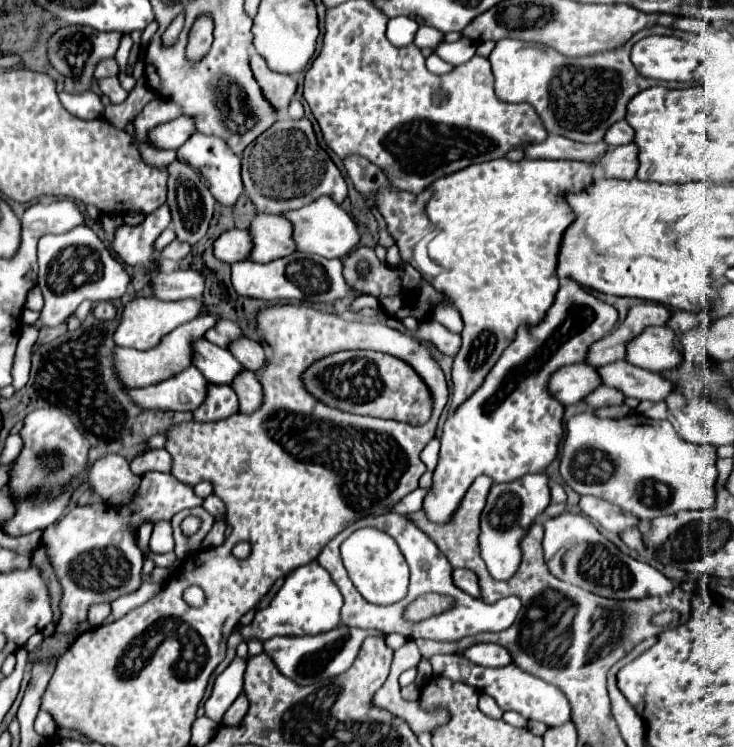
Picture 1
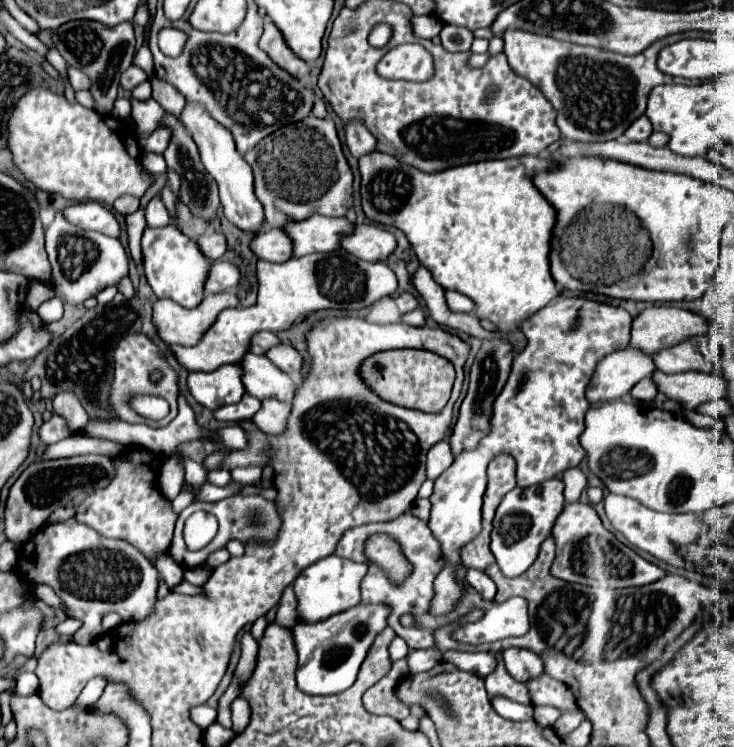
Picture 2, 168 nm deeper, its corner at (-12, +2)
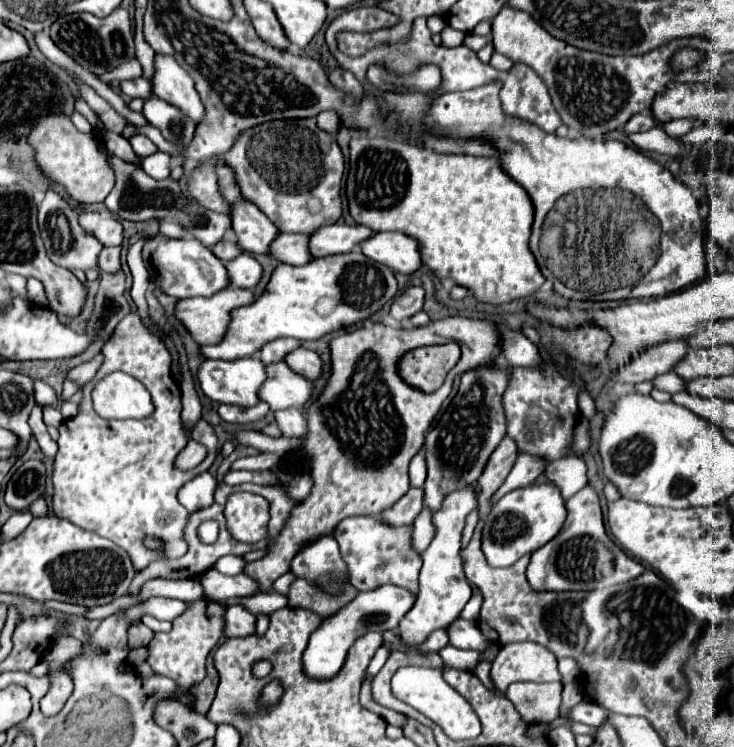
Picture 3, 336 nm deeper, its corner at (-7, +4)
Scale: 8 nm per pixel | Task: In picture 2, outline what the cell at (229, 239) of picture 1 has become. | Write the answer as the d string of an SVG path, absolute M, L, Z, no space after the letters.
M272 228L268 232L256 234L250 248L254 254L268 262L286 262L292 258L292 238L282 228Z

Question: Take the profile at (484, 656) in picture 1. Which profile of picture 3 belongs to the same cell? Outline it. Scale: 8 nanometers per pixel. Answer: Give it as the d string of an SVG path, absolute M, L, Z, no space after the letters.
M535 642L501 646L493 666L491 680L505 692L513 682L559 682L555 656Z

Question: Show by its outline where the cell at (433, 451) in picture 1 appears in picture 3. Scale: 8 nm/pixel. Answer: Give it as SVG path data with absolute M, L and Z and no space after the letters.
M423 448L413 456L411 466L409 466L409 478L411 478L411 486L423 486L425 476L427 476L427 464L423 462Z

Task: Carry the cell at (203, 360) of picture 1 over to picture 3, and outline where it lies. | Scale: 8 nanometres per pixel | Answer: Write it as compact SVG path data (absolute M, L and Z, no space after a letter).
M273 362L267 366L267 382L259 390L259 398L271 406L271 410L283 410L289 406L303 406L311 396L311 382L293 372L285 362Z

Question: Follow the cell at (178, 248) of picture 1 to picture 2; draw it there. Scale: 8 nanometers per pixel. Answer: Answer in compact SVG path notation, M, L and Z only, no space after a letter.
M218 232L204 234L198 240L198 244L200 244L200 250L208 256L208 260L218 260L226 252L226 238L224 238L224 234L218 234Z

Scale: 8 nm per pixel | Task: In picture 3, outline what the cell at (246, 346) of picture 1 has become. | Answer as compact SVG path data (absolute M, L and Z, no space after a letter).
M299 348L299 350L293 350L291 354L287 354L287 358L283 358L285 364L295 370L297 374L303 374L305 378L317 378L321 374L321 358L307 350L307 348Z

